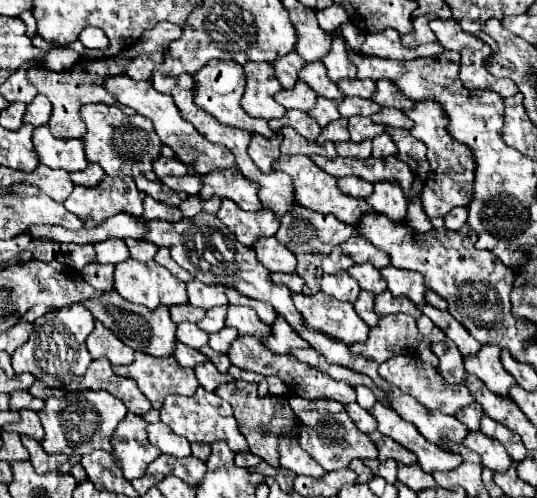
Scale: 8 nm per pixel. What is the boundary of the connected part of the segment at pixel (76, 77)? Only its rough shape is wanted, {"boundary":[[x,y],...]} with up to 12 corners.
{"boundary":[[82,57],[72,71],[34,67],[28,81],[54,107],[58,139],[80,139],[80,101],[120,105],[104,79],[116,57]]}

